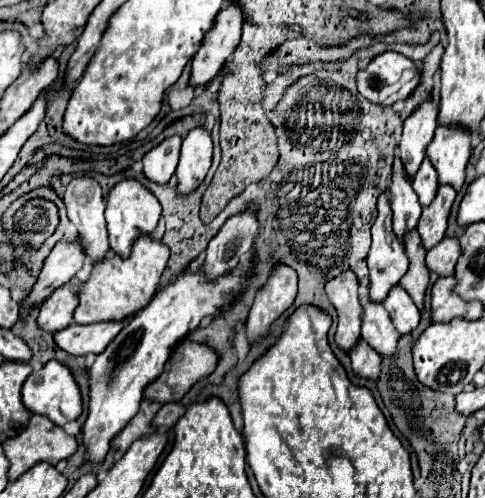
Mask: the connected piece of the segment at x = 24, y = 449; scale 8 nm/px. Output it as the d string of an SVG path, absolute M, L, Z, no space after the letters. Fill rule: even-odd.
M34 414L30 418L30 424L14 438L6 438L4 440L4 454L10 460L10 470L8 470L8 478L10 482L18 480L28 468L32 468L38 462L48 462L52 466L56 466L60 460L70 458L74 452L78 450L78 442L74 436L66 434L64 428L56 426L54 422L50 422L46 416L38 416Z

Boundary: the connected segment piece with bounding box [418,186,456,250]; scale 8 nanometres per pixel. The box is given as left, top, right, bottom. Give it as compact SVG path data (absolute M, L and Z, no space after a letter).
M450 186L438 188L438 194L436 194L434 202L430 204L430 208L422 210L420 224L418 224L418 234L422 238L424 250L434 248L444 238L454 198L456 198L454 188L450 188Z

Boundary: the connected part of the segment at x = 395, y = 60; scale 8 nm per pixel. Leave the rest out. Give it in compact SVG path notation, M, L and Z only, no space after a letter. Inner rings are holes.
M398 52L376 56L366 70L358 72L358 92L380 106L406 100L420 84L422 66Z

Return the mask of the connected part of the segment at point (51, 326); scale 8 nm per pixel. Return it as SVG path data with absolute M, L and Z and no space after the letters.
M70 284L60 286L40 306L40 314L38 314L40 328L50 334L66 328L66 324L72 322L72 314L76 306L78 306L78 294L72 292Z

